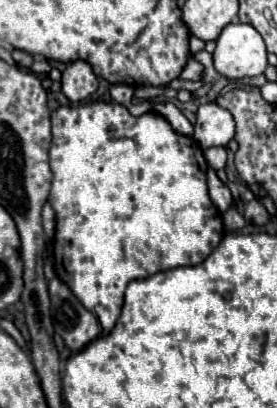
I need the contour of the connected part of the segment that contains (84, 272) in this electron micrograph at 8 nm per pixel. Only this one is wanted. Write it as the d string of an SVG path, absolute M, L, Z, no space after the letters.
M91 102L91 104L63 106L51 114L51 134L53 134L53 140L49 148L49 162L51 162L51 172L53 172L53 184L51 184L49 204L53 206L57 214L57 226L55 226L55 238L53 238L55 274L59 280L63 280L71 288L71 292L79 298L79 302L83 302L83 306L99 318L103 332L109 334L121 314L123 292L131 280L143 280L151 274L179 268L179 266L197 266L221 242L223 220L221 220L221 212L215 208L207 192L207 180L205 180L207 162L203 158L203 150L199 148L199 144L189 136L179 136L161 114L147 112L143 116L131 116L125 106L115 104L115 102Z

